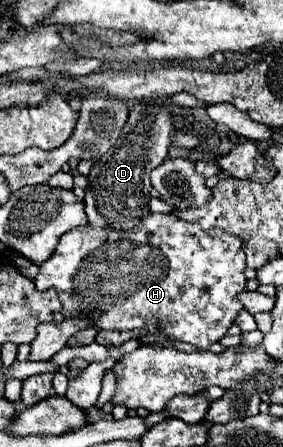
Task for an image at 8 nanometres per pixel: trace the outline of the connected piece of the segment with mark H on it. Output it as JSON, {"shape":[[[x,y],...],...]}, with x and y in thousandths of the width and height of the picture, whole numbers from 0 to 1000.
{"shape":[[[534,477],[463,517],[300,508],[293,517],[230,521],[180,579],[145,593],[124,638],[131,647],[201,647],[230,709],[336,714],[350,736],[576,740],[583,749],[696,772],[703,781],[739,781],[746,767],[774,763],[802,745],[837,700],[859,691],[859,682],[830,673],[873,633],[859,615],[866,570],[852,548],[852,535],[830,535],[788,512],[717,517],[703,499],[625,494],[611,481]]]}

